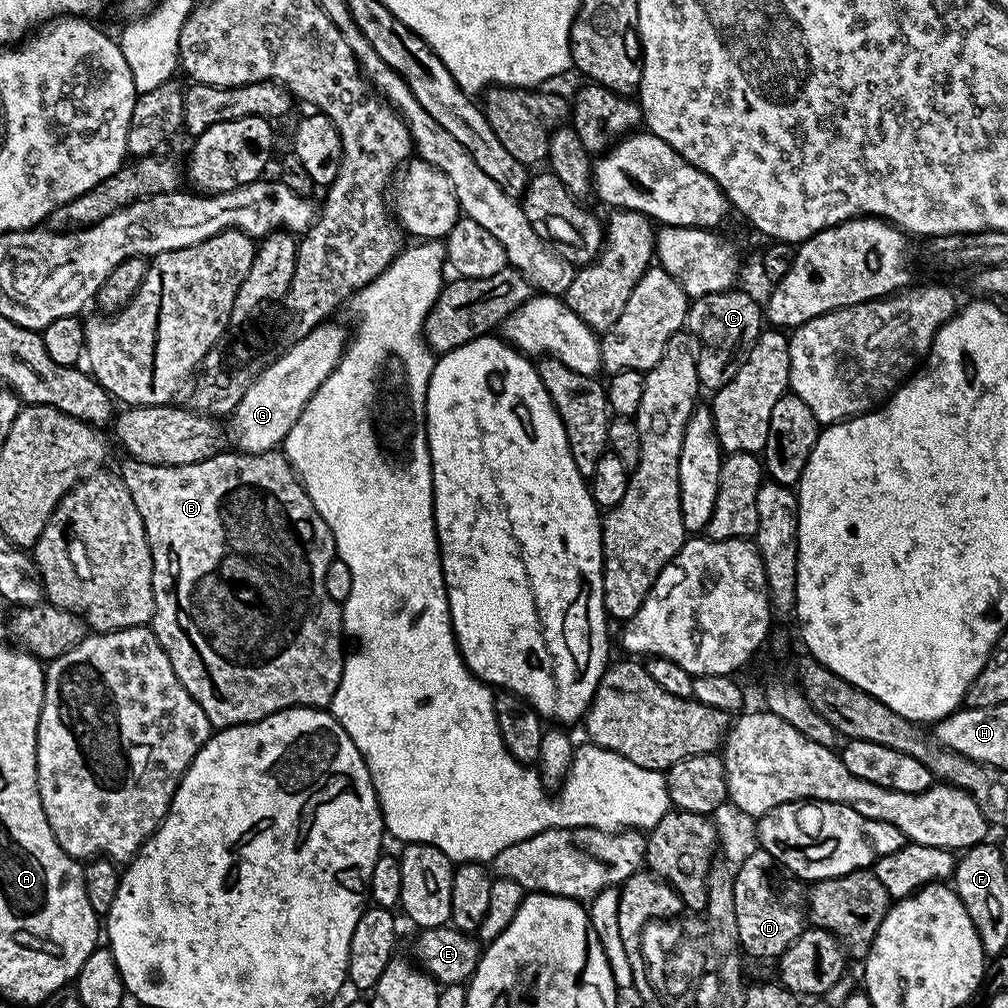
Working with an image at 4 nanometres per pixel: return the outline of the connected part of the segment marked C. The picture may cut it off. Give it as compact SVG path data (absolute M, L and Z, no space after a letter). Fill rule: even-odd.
M736 291L697 296L689 303L686 328L700 343L696 369L701 389L715 390L726 386L726 382L730 382L730 378L738 374L742 362L746 362L750 350L758 342L765 327L766 316L762 311L761 301L759 304L750 293Z

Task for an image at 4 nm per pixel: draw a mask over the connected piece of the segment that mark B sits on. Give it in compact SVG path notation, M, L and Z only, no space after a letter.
M221 450L202 462L186 466L147 464L131 458L125 461L122 479L126 490L130 490L130 498L134 498L134 506L138 506L138 514L142 514L146 538L152 551L152 585L156 609L150 627L166 650L170 666L174 666L174 674L178 674L178 682L182 682L190 698L194 698L194 702L198 702L202 710L206 710L206 718L212 723L213 729L253 724L287 708L327 709L338 690L346 655L344 609L341 601L326 594L326 569L332 560L337 559L336 539L322 514L318 514L310 494L304 489L304 484L296 475L296 469L283 451Z

